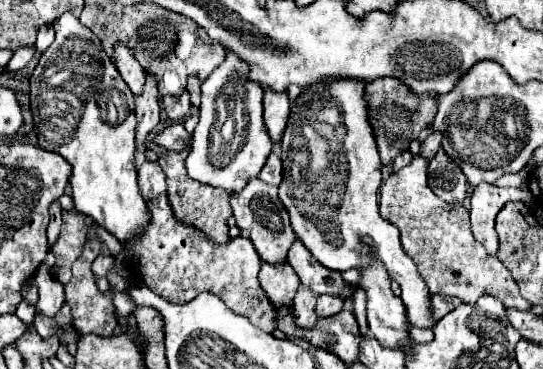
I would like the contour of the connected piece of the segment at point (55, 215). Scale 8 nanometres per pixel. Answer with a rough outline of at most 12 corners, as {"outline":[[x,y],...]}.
{"outline":[[59,200],[50,206],[50,246],[58,240],[62,226],[62,208]]}

